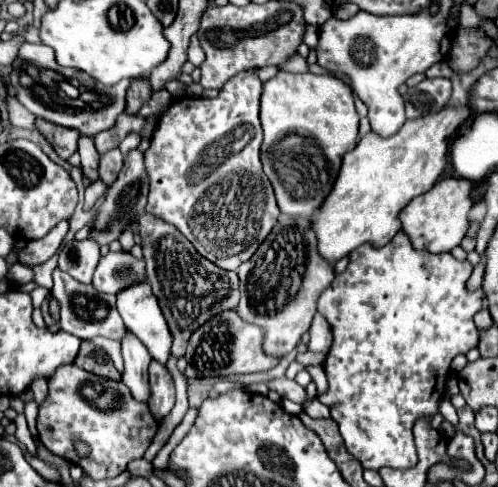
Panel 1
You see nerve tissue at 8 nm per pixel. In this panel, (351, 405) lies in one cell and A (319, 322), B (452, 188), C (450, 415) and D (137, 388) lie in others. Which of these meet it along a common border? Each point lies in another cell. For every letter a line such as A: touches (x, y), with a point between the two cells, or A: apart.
A: touches (330, 329)
B: touches (420, 250)
C: touches (439, 402)
D: apart

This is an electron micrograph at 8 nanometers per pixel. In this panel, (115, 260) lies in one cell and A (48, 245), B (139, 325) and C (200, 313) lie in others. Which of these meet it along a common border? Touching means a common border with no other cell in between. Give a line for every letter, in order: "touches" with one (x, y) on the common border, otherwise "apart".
A: apart
B: touches (130, 285)
C: touches (145, 268)

